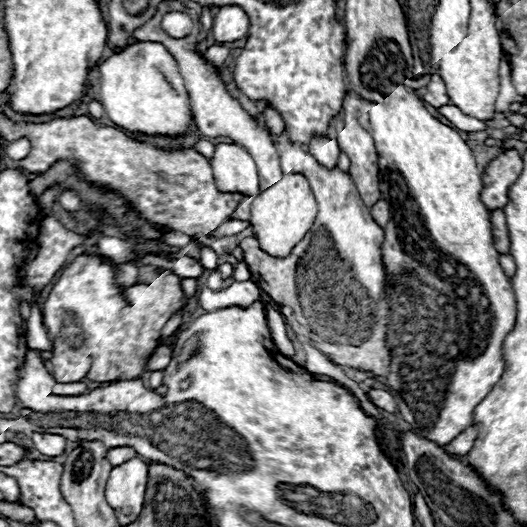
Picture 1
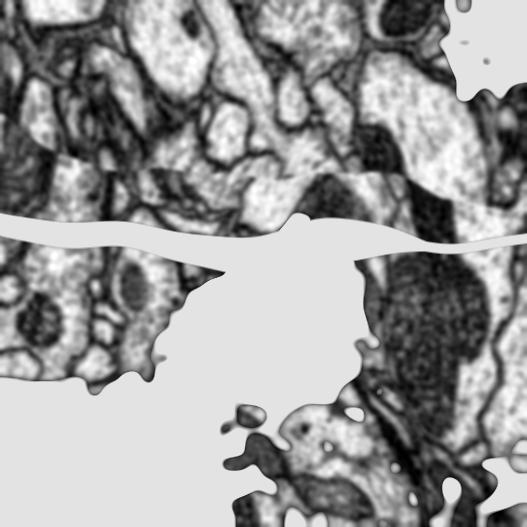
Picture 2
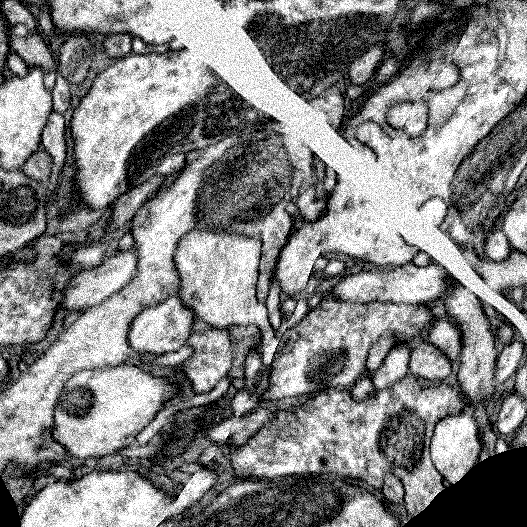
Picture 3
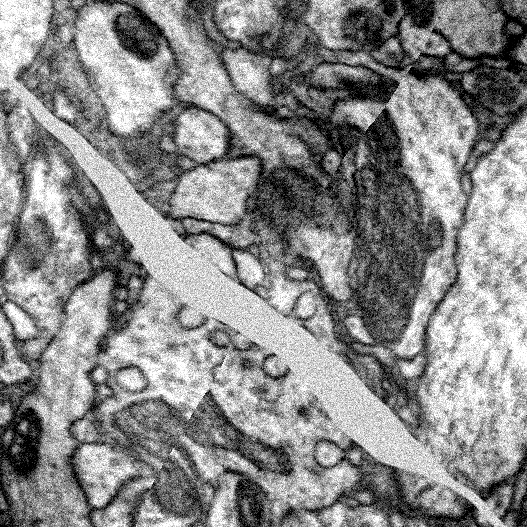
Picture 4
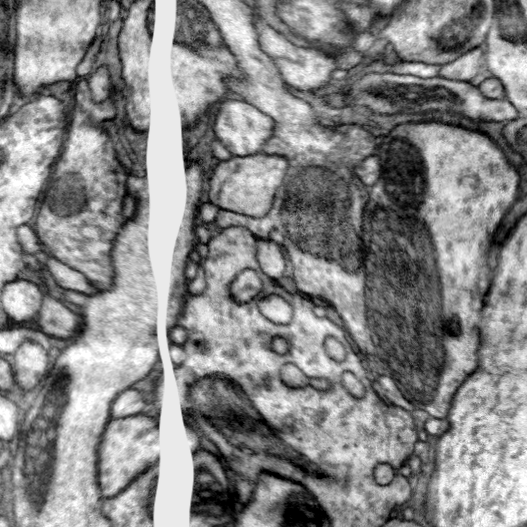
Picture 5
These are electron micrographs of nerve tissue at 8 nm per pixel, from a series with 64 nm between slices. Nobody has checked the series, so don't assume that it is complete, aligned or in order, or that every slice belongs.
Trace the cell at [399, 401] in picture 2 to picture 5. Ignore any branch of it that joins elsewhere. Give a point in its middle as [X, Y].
[390, 389]

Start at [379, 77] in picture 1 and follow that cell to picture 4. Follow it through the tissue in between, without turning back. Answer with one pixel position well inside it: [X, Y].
[358, 0]

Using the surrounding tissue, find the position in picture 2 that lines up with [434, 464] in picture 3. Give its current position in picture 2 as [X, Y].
[0, 350]

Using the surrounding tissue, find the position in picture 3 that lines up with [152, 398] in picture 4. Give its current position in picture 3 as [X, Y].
[448, 188]

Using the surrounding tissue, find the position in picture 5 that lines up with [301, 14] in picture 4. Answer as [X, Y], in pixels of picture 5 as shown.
[386, 27]

